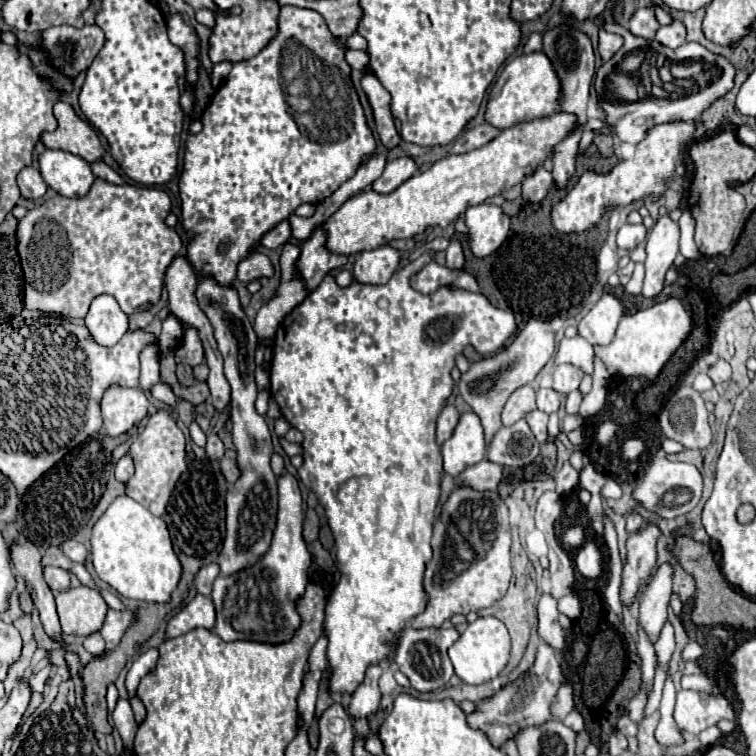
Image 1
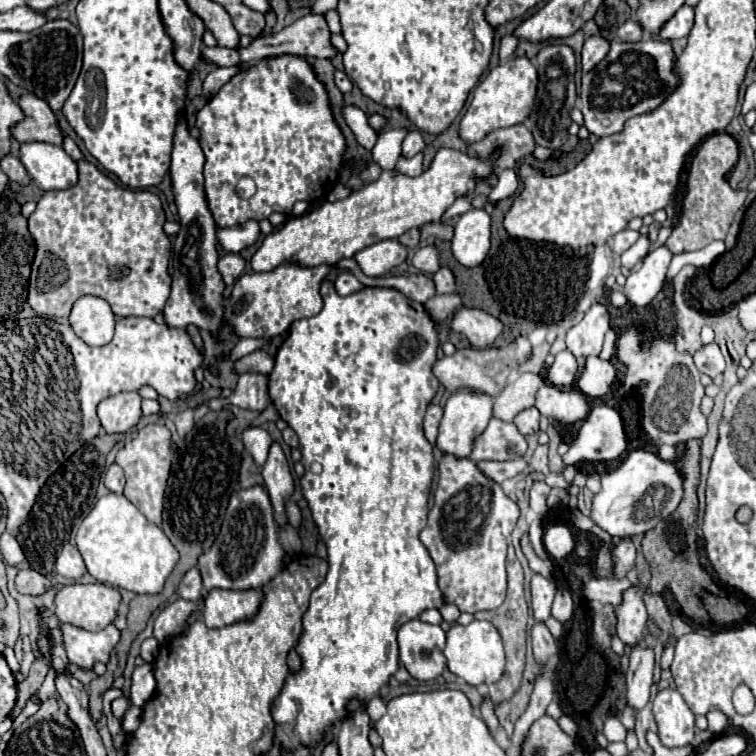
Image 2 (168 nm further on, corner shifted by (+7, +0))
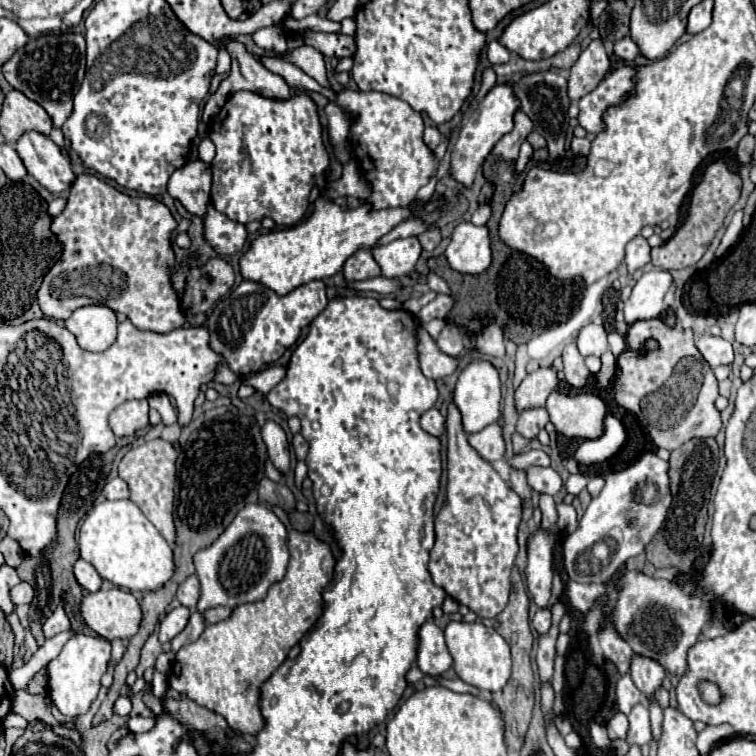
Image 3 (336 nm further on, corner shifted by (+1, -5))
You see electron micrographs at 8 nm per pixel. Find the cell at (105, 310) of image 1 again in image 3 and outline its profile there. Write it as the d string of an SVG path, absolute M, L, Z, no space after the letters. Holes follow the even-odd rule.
M106 305L80 307L66 319L66 329L74 333L78 345L86 351L106 351L116 337L116 313Z

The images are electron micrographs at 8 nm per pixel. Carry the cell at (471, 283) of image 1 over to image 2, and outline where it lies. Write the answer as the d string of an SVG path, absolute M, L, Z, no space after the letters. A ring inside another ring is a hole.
M448 294L448 296L432 296L424 304L424 308L428 310L428 314L436 322L440 322L440 320L448 320L458 304L460 304L460 296L458 294Z

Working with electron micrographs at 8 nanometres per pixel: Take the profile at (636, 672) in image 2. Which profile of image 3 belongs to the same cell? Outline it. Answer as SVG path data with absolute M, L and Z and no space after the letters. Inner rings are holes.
M638 703L634 705L632 713L628 715L630 721L630 731L628 731L628 743L636 743L636 745L644 745L652 741L650 735L650 719L648 719L648 705L646 703Z

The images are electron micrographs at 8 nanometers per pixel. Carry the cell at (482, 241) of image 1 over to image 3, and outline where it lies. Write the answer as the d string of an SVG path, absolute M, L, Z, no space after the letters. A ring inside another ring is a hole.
M460 223L452 233L450 245L446 247L446 257L450 267L460 273L484 273L492 263L488 227Z

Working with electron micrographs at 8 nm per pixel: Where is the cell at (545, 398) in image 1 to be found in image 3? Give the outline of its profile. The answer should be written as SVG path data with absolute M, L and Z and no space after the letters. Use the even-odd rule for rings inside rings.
M554 391L546 401L546 411L550 413L550 421L554 423L556 431L566 437L602 437L606 405L594 393L566 395Z

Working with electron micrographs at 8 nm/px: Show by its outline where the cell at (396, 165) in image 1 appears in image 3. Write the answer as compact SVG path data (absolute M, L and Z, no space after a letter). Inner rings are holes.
M426 127L426 131L424 131L424 143L426 143L430 149L436 149L440 141L442 141L440 131L438 131L436 127Z

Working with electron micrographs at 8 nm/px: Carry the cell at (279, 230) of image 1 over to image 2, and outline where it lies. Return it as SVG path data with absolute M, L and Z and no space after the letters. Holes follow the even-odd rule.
M250 220L244 222L240 226L232 226L232 228L218 228L216 236L218 236L218 244L226 250L226 252L240 252L246 246L252 246L258 240L260 228L258 222Z

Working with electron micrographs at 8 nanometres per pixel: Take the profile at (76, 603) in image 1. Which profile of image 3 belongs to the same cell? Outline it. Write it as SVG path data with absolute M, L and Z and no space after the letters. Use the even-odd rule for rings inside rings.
M108 589L86 593L80 603L84 623L106 639L130 639L142 621L142 611L132 593Z

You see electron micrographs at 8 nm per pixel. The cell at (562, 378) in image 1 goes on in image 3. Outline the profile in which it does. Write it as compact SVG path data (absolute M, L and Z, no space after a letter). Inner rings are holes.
M570 343L564 353L562 353L562 359L564 359L564 381L568 385L572 385L574 389L582 389L586 385L586 379L590 375L588 367L584 365L584 359L582 355L578 353L576 345Z

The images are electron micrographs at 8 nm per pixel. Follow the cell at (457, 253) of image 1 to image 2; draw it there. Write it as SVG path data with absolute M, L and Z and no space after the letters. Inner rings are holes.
M440 268L434 276L434 286L436 286L436 294L450 294L454 292L454 274L448 268Z

